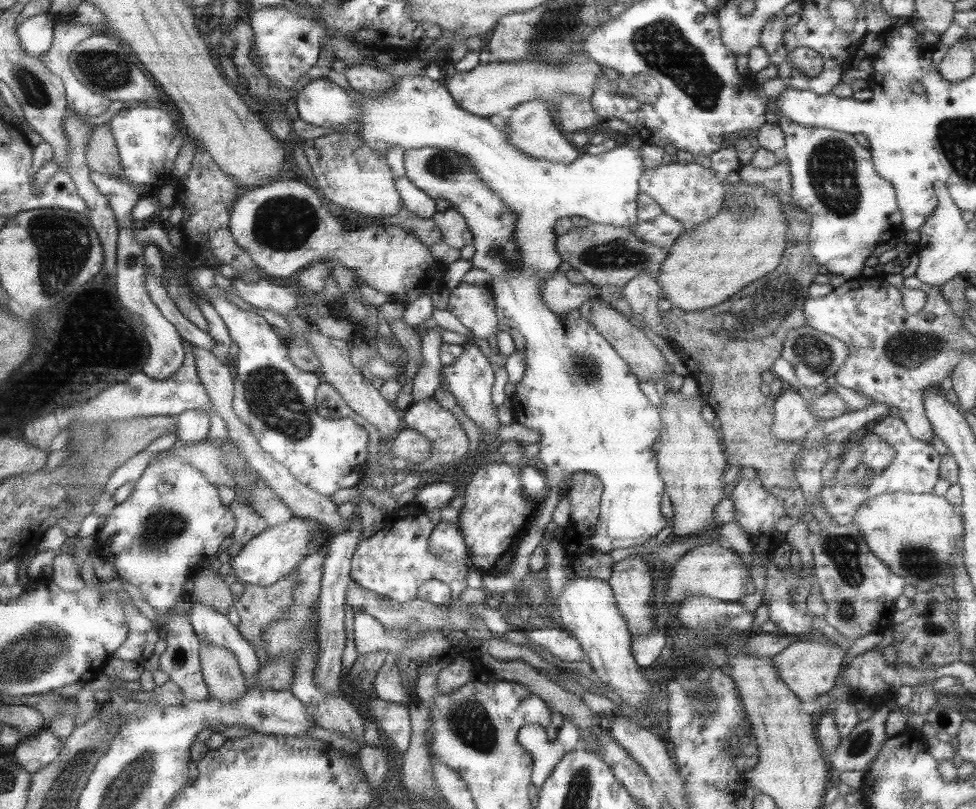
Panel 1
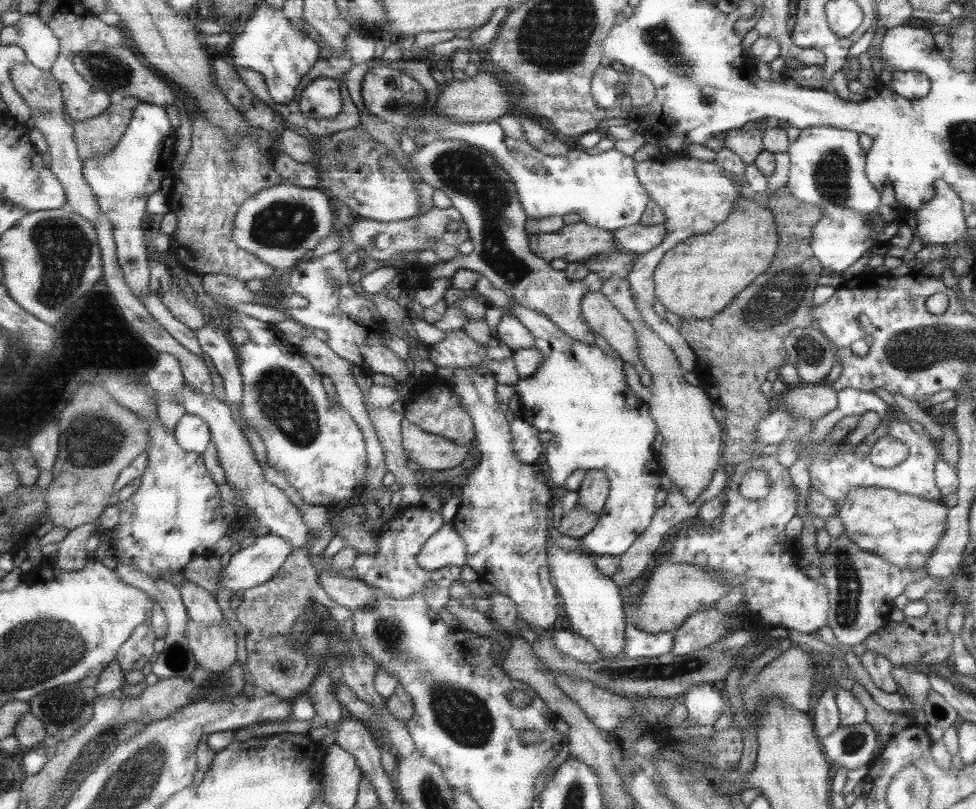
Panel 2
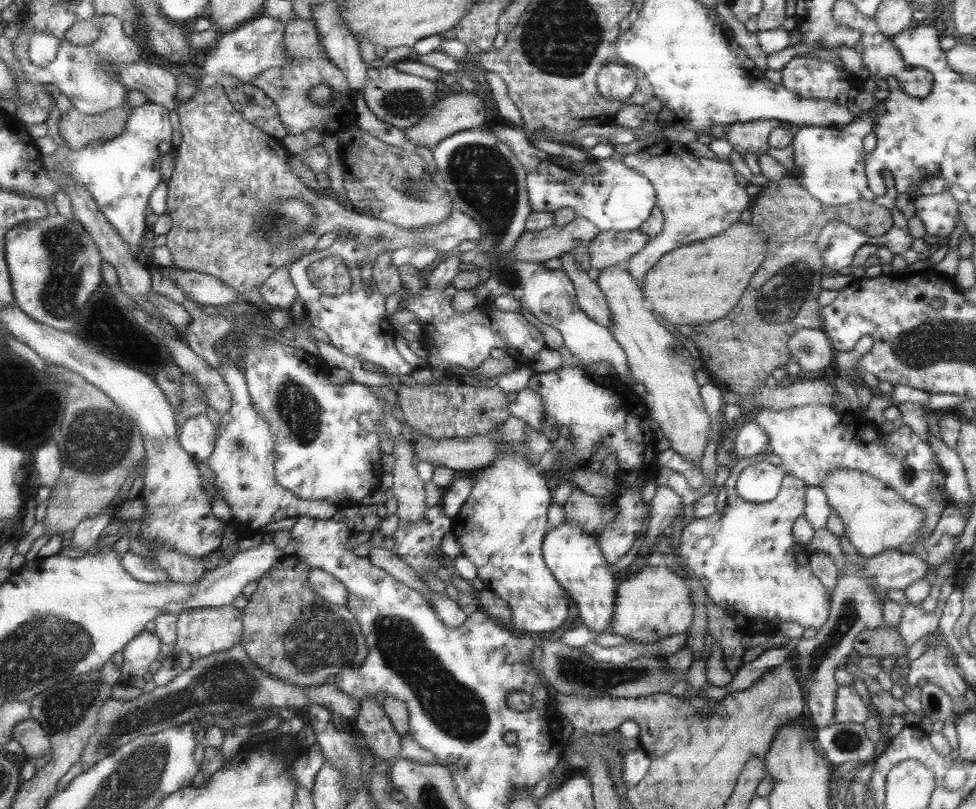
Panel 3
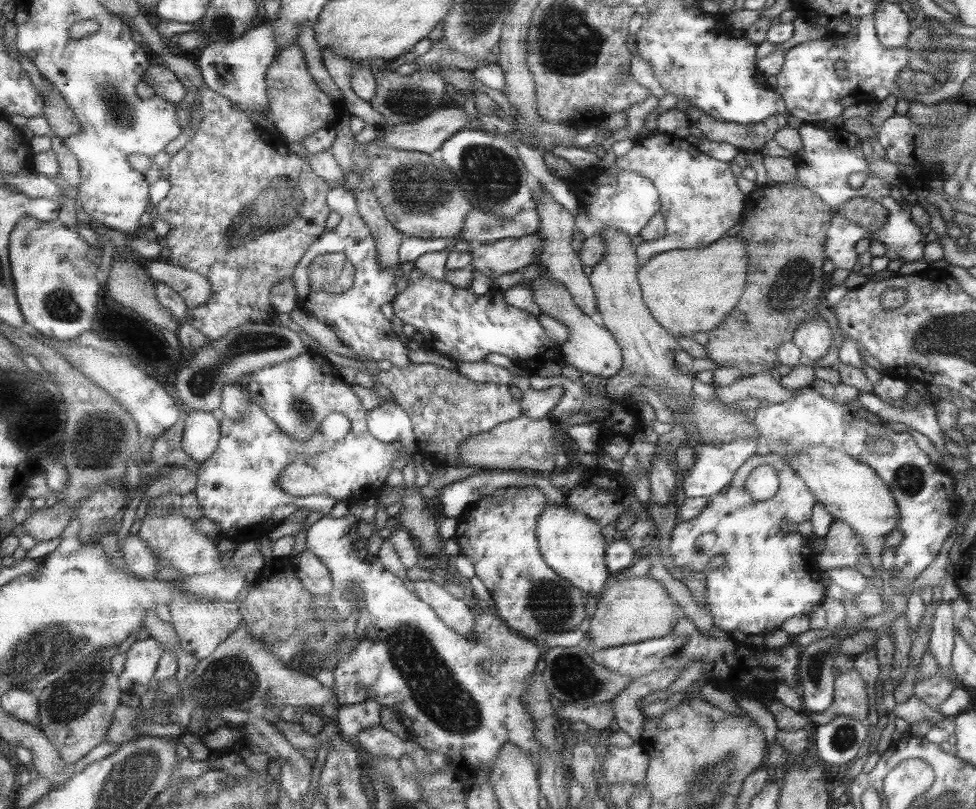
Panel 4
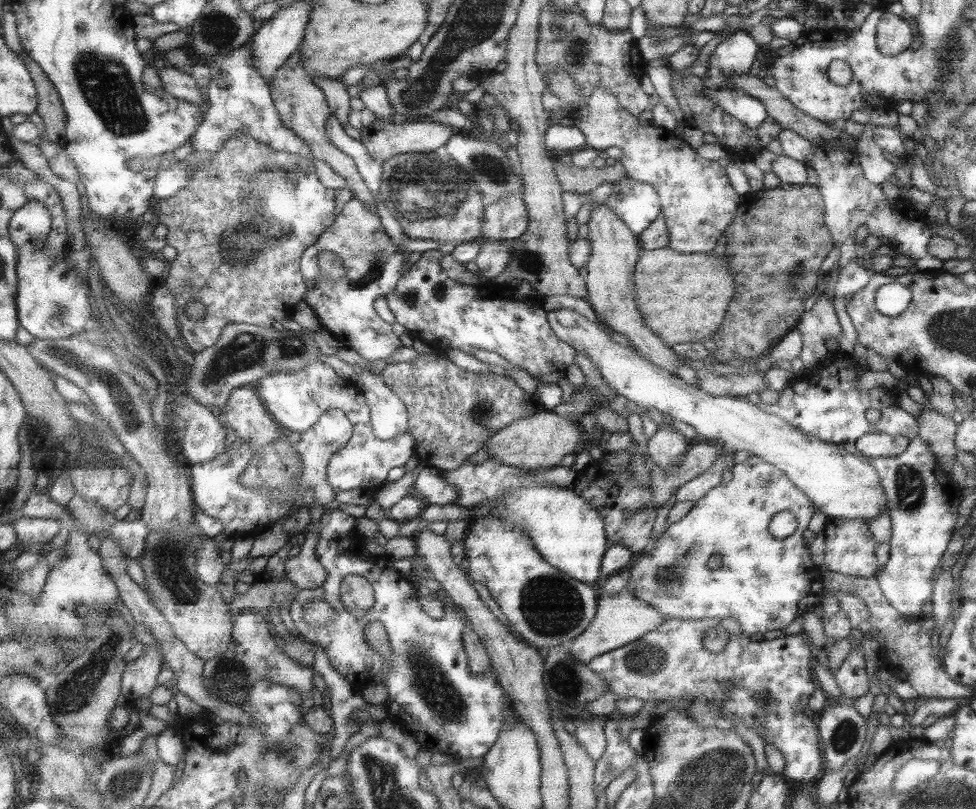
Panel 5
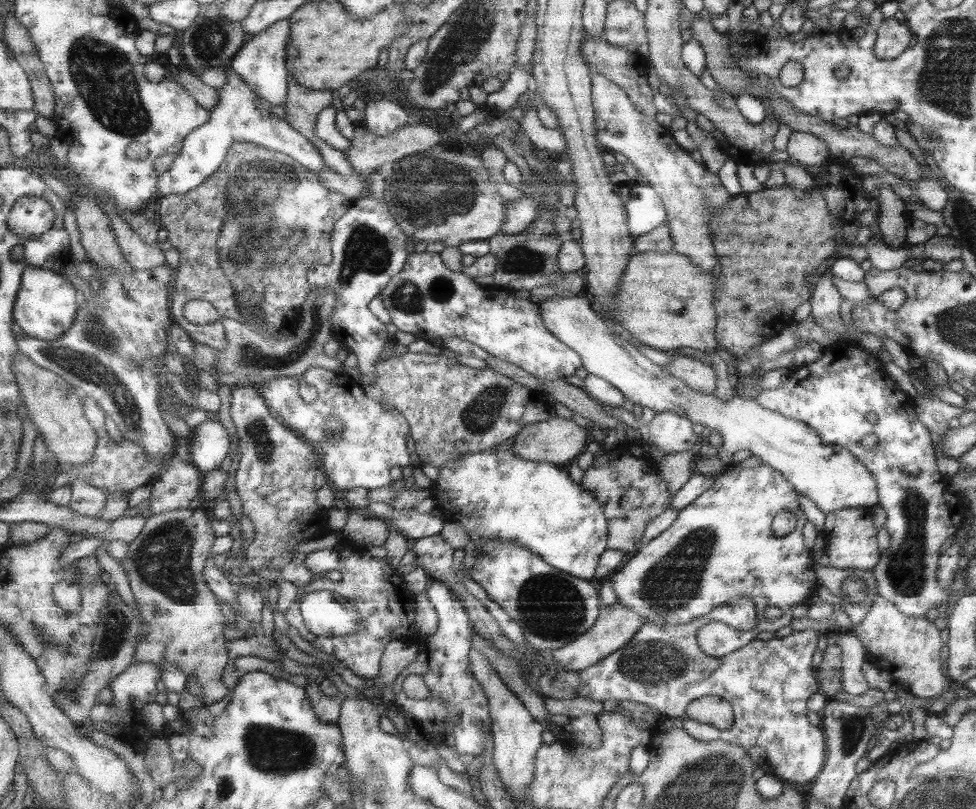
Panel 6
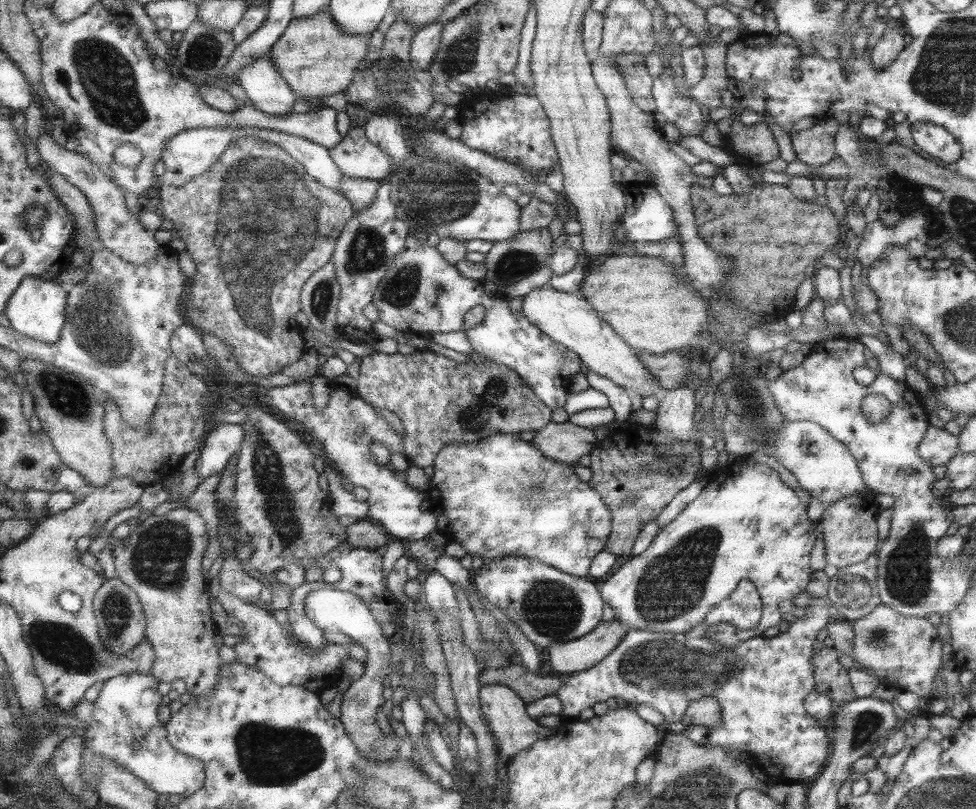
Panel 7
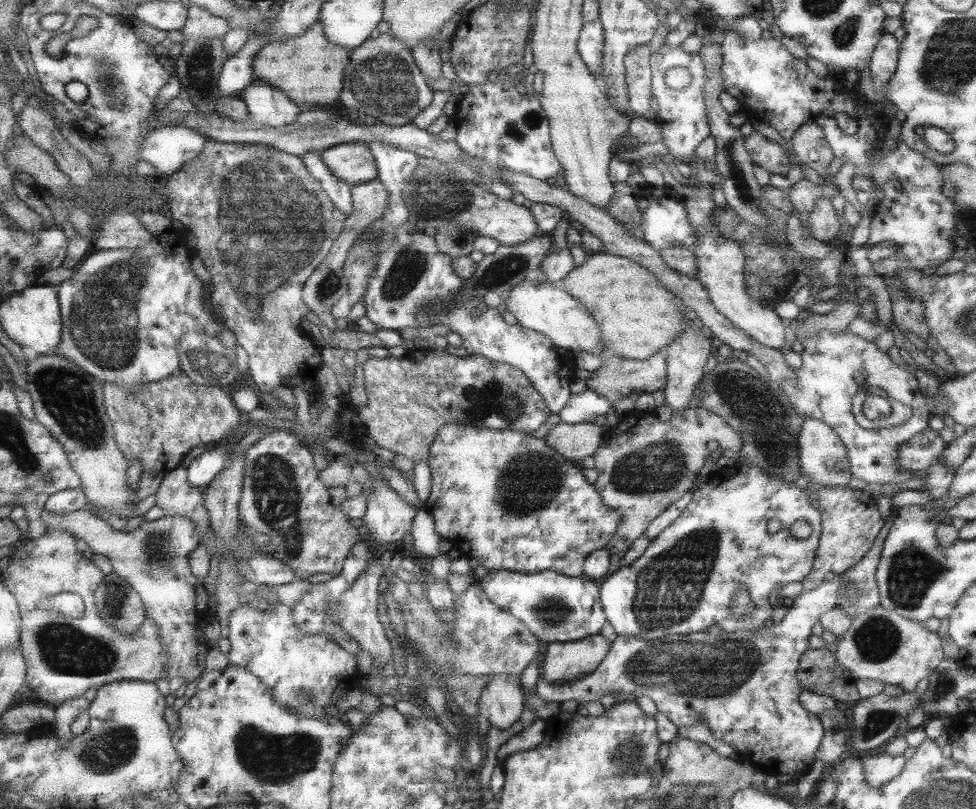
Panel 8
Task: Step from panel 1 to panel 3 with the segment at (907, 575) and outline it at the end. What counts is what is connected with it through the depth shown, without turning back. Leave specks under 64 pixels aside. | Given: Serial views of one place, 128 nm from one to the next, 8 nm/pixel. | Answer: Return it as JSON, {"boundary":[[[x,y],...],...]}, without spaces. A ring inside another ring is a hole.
{"boundary":[[[834,468],[821,479],[817,489],[825,493],[827,504],[843,523],[842,534],[863,559],[885,549],[899,548],[901,544],[911,546],[920,534],[924,523],[922,508],[905,502],[895,491],[871,477],[861,475],[858,470]]]}

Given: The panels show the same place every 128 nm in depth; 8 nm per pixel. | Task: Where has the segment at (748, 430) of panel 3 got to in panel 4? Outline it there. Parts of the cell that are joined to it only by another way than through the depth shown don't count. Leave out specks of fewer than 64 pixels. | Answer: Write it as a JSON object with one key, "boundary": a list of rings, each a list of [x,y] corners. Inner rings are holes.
{"boundary":[[[734,439],[729,443],[721,443],[718,448],[703,442],[694,446],[693,462],[685,471],[687,476],[683,476],[683,482],[681,482],[681,490],[685,498],[711,497],[717,494],[721,488],[729,485],[736,468],[741,466],[744,460],[760,452],[758,447],[759,444],[755,439]]]}

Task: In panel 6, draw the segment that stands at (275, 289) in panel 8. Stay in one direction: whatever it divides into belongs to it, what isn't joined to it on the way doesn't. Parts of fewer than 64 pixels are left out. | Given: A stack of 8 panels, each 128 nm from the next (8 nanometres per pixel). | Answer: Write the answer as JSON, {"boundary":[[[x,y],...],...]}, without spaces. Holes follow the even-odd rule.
{"boundary":[[[239,142],[239,143],[235,143],[235,144],[234,144],[234,145],[233,145],[233,146],[231,146],[231,147],[230,147],[230,149],[229,149],[229,150],[228,150],[228,153],[227,153],[227,156],[226,156],[226,160],[225,160],[225,161],[223,161],[223,164],[222,164],[222,165],[221,165],[221,166],[220,166],[220,167],[219,167],[219,170],[218,170],[218,172],[217,172],[217,173],[215,173],[215,174],[212,174],[212,175],[211,175],[211,176],[210,176],[210,177],[209,177],[209,178],[207,178],[207,180],[206,180],[206,181],[205,181],[205,182],[203,182],[203,184],[202,184],[202,185],[199,185],[199,186],[198,186],[198,187],[197,187],[197,188],[195,188],[195,189],[194,189],[194,190],[191,190],[191,191],[190,191],[190,192],[189,192],[189,193],[187,193],[187,194],[185,194],[185,195],[170,195],[170,196],[167,196],[167,197],[165,197],[165,196],[162,196],[162,198],[161,198],[161,200],[160,200],[160,201],[161,201],[161,204],[160,204],[160,213],[159,213],[159,215],[158,215],[158,217],[157,217],[157,219],[158,219],[158,220],[159,220],[159,221],[160,221],[160,223],[161,223],[161,224],[162,224],[162,225],[161,225],[161,226],[162,226],[162,227],[163,227],[163,228],[164,228],[164,229],[166,229],[166,230],[167,230],[167,231],[168,231],[168,233],[169,233],[169,234],[168,234],[168,239],[167,239],[167,240],[168,240],[168,242],[169,242],[169,243],[170,243],[170,244],[171,244],[171,245],[172,245],[172,246],[173,246],[173,247],[174,247],[174,248],[175,248],[175,249],[176,249],[176,250],[177,250],[177,251],[178,251],[178,252],[179,252],[179,254],[180,254],[180,259],[181,259],[181,260],[180,260],[180,266],[179,266],[179,267],[178,267],[178,269],[177,269],[177,270],[176,270],[176,274],[175,274],[175,277],[174,277],[174,283],[173,283],[173,284],[172,284],[172,289],[171,289],[171,290],[170,290],[170,309],[171,309],[171,314],[172,314],[172,317],[173,317],[173,318],[174,318],[174,320],[175,320],[175,322],[176,322],[176,323],[177,323],[177,324],[178,324],[178,325],[179,325],[179,326],[182,326],[182,328],[183,328],[183,329],[184,329],[184,330],[185,330],[185,331],[187,331],[187,333],[188,333],[188,334],[189,334],[189,337],[191,337],[191,339],[193,339],[193,343],[195,343],[195,344],[196,344],[196,345],[197,345],[197,347],[199,347],[199,346],[200,346],[200,345],[203,345],[203,346],[204,346],[204,347],[210,347],[210,348],[211,348],[211,349],[214,349],[214,350],[215,350],[215,352],[217,352],[217,351],[220,351],[220,350],[221,350],[221,349],[225,349],[225,346],[227,346],[227,332],[226,332],[226,331],[225,331],[225,326],[224,326],[224,323],[223,323],[223,321],[224,321],[224,320],[226,320],[226,319],[235,319],[235,320],[238,320],[238,321],[239,321],[239,322],[242,322],[242,323],[243,323],[243,324],[248,324],[248,325],[251,325],[251,328],[252,328],[252,330],[255,330],[255,332],[259,332],[259,334],[261,334],[261,336],[265,336],[265,340],[267,340],[267,338],[275,338],[275,340],[277,340],[277,338],[279,338],[279,336],[283,336],[283,335],[284,335],[284,334],[285,334],[285,333],[287,333],[287,332],[289,332],[289,330],[290,330],[290,329],[291,329],[291,327],[292,327],[292,324],[293,324],[293,323],[292,323],[292,322],[293,322],[293,321],[294,321],[294,320],[296,320],[296,319],[299,319],[299,318],[300,318],[300,317],[301,317],[301,310],[302,310],[302,306],[303,306],[303,305],[304,305],[304,304],[305,304],[305,301],[306,301],[306,300],[307,300],[307,299],[308,299],[308,298],[309,298],[309,297],[310,297],[310,294],[311,294],[311,291],[312,291],[312,288],[311,288],[311,285],[310,285],[310,283],[309,283],[309,273],[310,273],[310,270],[311,270],[311,266],[319,266],[319,265],[329,265],[329,264],[331,264],[331,262],[332,262],[332,259],[333,259],[333,255],[332,255],[332,238],[333,238],[333,230],[335,230],[335,224],[336,224],[336,223],[337,223],[337,222],[338,222],[338,221],[339,221],[339,220],[341,220],[341,218],[343,218],[343,216],[345,216],[345,214],[347,214],[347,212],[349,212],[349,210],[350,210],[350,208],[351,208],[351,203],[350,203],[350,202],[349,202],[349,201],[348,201],[348,200],[346,200],[346,199],[345,199],[345,197],[343,197],[343,196],[342,196],[342,195],[341,195],[341,194],[338,194],[338,193],[335,193],[335,192],[334,192],[334,191],[331,191],[331,190],[330,190],[330,188],[329,188],[329,187],[327,187],[327,186],[326,186],[326,185],[325,185],[325,184],[324,184],[324,183],[323,183],[323,182],[322,182],[322,177],[321,177],[321,176],[320,176],[320,174],[317,174],[317,173],[316,173],[316,172],[315,172],[315,171],[310,171],[310,170],[307,170],[307,167],[304,167],[304,166],[303,166],[303,165],[302,165],[302,164],[301,164],[301,163],[300,163],[300,162],[297,162],[297,161],[296,161],[296,160],[295,160],[295,159],[294,159],[294,158],[291,158],[291,157],[290,157],[290,155],[288,155],[288,154],[283,154],[283,153],[280,153],[280,152],[279,152],[279,151],[275,151],[275,150],[269,150],[269,149],[268,149],[268,148],[267,148],[267,147],[264,147],[264,146],[259,146],[259,145],[257,145],[257,144],[255,144],[255,143],[251,143],[251,142],[245,142],[245,143],[243,143],[243,142]],[[197,299],[199,299],[199,300],[206,300],[206,301],[207,301],[207,302],[211,302],[211,304],[214,304],[214,305],[215,305],[215,308],[216,308],[216,309],[217,309],[217,310],[218,310],[218,311],[219,311],[219,314],[220,314],[220,315],[221,315],[221,318],[222,318],[222,319],[223,319],[223,321],[222,321],[222,322],[212,322],[212,323],[209,323],[209,324],[204,324],[204,325],[201,325],[201,324],[191,324],[191,323],[190,323],[190,322],[189,322],[189,321],[188,321],[188,320],[187,320],[187,318],[185,318],[185,315],[184,315],[184,306],[185,306],[185,304],[187,304],[187,302],[189,302],[189,301],[190,301],[190,300],[197,300]]]}

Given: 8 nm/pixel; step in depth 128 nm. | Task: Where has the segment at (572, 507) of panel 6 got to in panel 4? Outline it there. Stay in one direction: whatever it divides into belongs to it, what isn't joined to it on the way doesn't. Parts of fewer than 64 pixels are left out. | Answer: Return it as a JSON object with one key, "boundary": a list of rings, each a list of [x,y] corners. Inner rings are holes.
{"boundary":[[[546,499],[538,520],[538,550],[542,553],[545,564],[573,588],[585,596],[595,597],[597,601],[607,585],[609,575],[604,561],[607,544],[597,523],[584,514],[567,508],[564,499],[559,504]]]}

